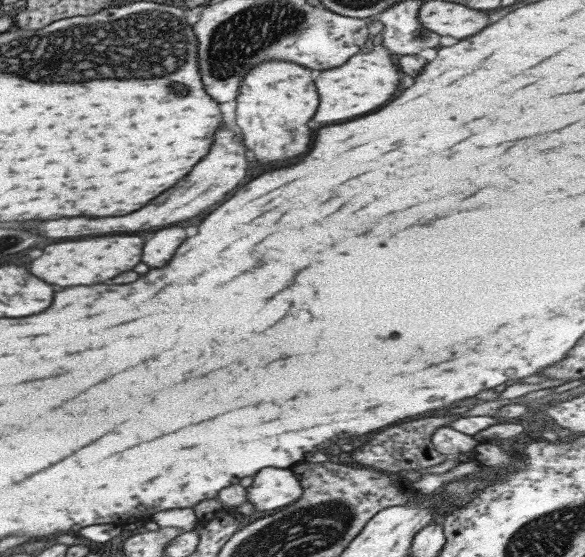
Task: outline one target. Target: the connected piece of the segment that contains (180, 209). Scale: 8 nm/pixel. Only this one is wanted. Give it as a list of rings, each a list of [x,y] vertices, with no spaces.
[[[221,125],[215,131],[213,143],[209,147],[209,153],[199,159],[193,165],[193,171],[185,175],[185,179],[177,181],[169,191],[163,191],[159,197],[155,197],[145,207],[121,215],[121,217],[105,217],[105,219],[93,219],[93,217],[73,217],[73,219],[55,219],[45,223],[21,223],[23,229],[31,229],[37,235],[51,237],[51,239],[73,239],[73,237],[85,237],[85,235],[107,235],[107,233],[133,233],[133,231],[147,231],[151,227],[165,227],[183,219],[191,219],[205,211],[207,207],[223,201],[223,195],[233,191],[241,179],[247,175],[247,157],[241,143],[233,139],[233,131],[229,131],[225,125]]]

